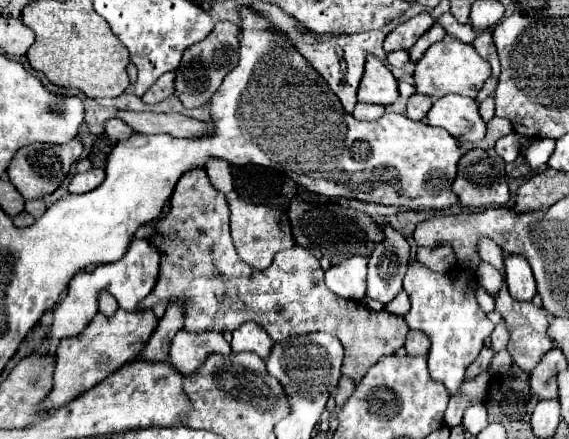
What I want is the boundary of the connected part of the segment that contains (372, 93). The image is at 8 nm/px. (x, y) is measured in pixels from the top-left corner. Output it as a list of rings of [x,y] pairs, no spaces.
[[[376,55],[366,57],[364,75],[358,89],[358,101],[364,103],[378,103],[378,105],[392,105],[398,101],[398,81],[394,79],[392,71],[384,61]]]

